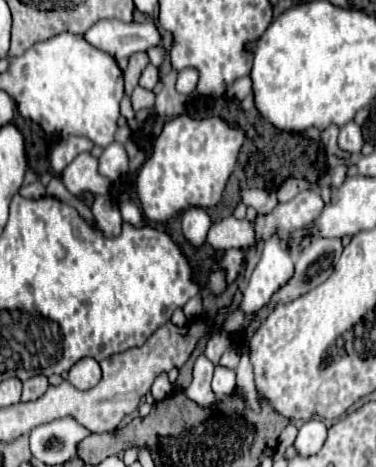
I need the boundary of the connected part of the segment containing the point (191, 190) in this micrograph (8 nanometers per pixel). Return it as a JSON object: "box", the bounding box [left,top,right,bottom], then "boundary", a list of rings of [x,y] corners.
{"box":[136,116,244,222],"boundary":[[[178,116],[166,122],[148,160],[136,176],[144,216],[148,220],[166,222],[192,206],[216,206],[234,170],[242,142],[244,132],[240,128],[230,128],[220,118],[194,120],[190,116]]]}

